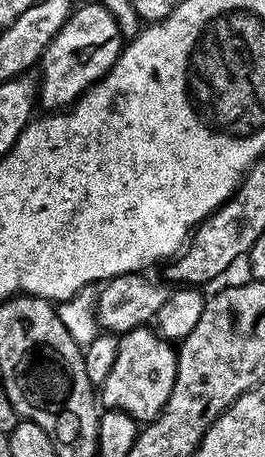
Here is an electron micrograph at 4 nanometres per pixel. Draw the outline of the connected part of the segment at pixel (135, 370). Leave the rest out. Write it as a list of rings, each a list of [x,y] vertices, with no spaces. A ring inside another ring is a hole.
[[[143,326],[121,333],[116,362],[108,378],[100,385],[103,409],[123,412],[139,422],[149,422],[164,410],[176,382],[178,354],[175,345],[158,335],[153,327]]]

